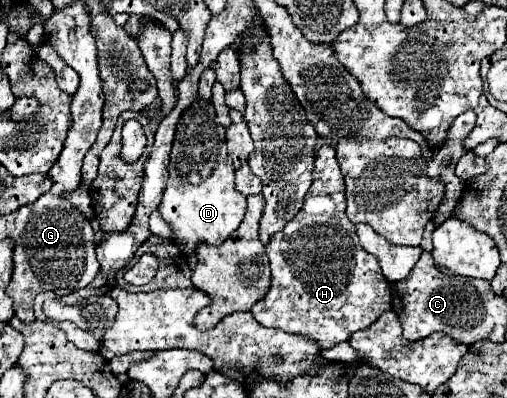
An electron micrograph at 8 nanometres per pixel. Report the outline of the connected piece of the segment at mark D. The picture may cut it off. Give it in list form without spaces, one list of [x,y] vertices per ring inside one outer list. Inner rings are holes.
[[[197,100],[177,124],[169,180],[159,204],[161,218],[173,230],[173,242],[183,244],[185,256],[193,254],[199,244],[219,244],[229,238],[241,224],[247,210],[247,200],[235,190],[235,168],[229,162],[225,146],[225,128],[215,122],[211,102]]]

